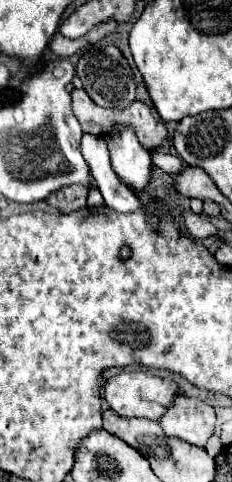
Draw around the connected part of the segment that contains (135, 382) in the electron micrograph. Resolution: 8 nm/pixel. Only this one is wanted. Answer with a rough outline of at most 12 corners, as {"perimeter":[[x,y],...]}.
{"perimeter":[[121,372],[103,386],[109,408],[159,420],[177,386],[151,372]]}

